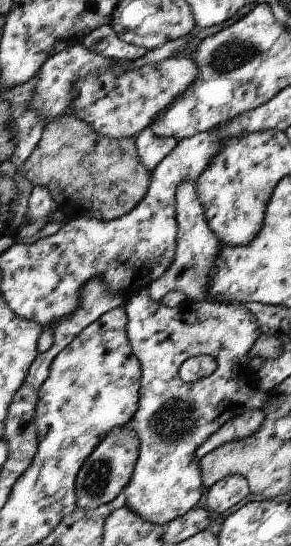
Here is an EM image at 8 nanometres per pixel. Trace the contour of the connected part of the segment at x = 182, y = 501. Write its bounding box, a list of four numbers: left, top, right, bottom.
[122,288,274,526]

